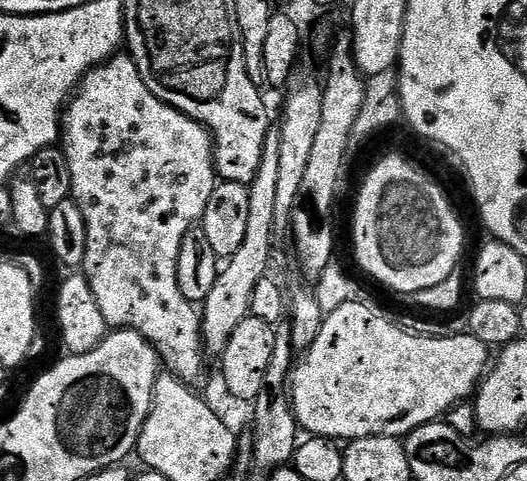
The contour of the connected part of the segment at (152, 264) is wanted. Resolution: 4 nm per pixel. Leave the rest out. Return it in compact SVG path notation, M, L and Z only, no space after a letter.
M118 53L97 67L90 67L89 72L81 76L81 82L75 94L68 100L63 111L63 126L59 131L59 143L63 148L69 194L81 211L81 216L85 219L83 274L99 305L99 313L103 315L106 328L139 333L148 343L153 344L160 362L168 374L182 379L183 382L190 385L196 384L196 379L205 371L205 359L207 360L201 333L203 315L194 304L189 302L187 297L183 297L183 293L177 288L177 261L179 245L183 245L183 237L200 224L203 213L207 209L207 201L211 201L211 193L217 188L219 182L217 169L213 165L213 141L209 132L205 130L202 123L196 123L191 116L184 115L182 111L176 111L172 105L155 97L155 93L151 93L151 89L147 89L139 69L133 63L132 55Z

